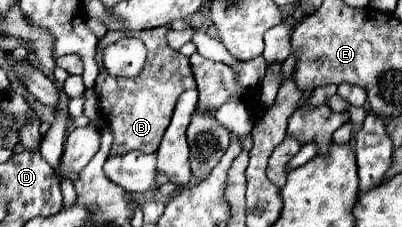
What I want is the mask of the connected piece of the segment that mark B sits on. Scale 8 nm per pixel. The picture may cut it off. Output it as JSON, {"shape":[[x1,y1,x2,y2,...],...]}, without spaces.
{"shape":[[160,26,136,34,124,34,124,32,108,32,100,42,98,42,98,52,96,52,96,62,98,66,102,64,102,50,110,42,122,38,122,36,136,36,140,38,146,48,148,48,148,60,144,66,144,72,136,78,114,78,106,70,100,70,96,78,96,90,100,92,100,104,102,104,102,116,110,124,114,132,114,144,112,144,112,156,130,152,130,150,142,150,142,152,156,152,168,124,172,110,176,106,178,96,184,90,196,88,188,58,182,56,180,52,172,50,166,40,166,32,170,26]]}

